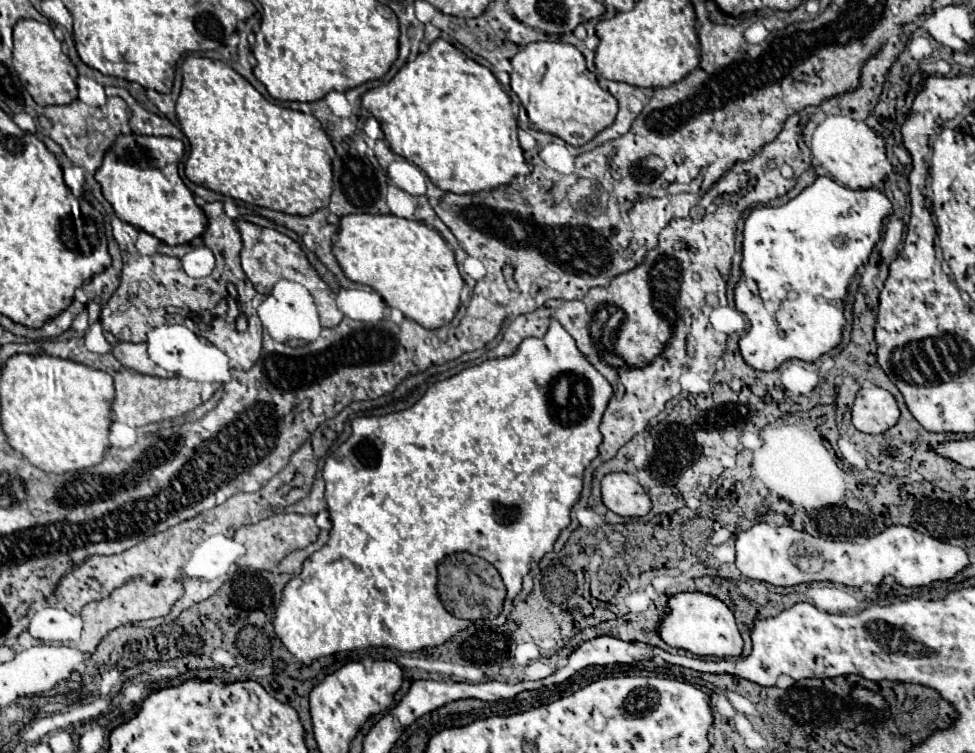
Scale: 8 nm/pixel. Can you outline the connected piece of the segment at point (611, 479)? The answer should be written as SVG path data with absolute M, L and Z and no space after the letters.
M610 472L602 478L602 500L618 516L638 518L650 512L650 498L638 480L626 472Z

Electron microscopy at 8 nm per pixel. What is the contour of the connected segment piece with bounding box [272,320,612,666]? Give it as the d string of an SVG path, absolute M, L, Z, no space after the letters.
M552 320L550 330L544 338L526 338L512 356L486 360L480 366L466 368L464 372L436 382L428 388L428 392L408 410L394 412L380 418L356 418L352 422L352 436L326 460L322 470L326 482L326 504L330 512L330 522L334 524L330 530L328 542L314 552L302 566L300 575L294 576L282 592L280 606L274 610L272 626L274 634L280 642L288 648L300 664L310 666L314 660L346 652L346 650L360 650L360 648L394 648L400 652L416 652L422 648L434 648L448 642L454 634L466 630L471 625L470 621L458 620L440 608L440 599L437 593L437 566L438 562L447 554L458 552L476 552L476 556L484 556L490 564L496 564L500 576L504 576L506 586L506 600L514 600L522 590L522 578L538 566L540 558L552 550L558 534L570 524L570 510L578 502L582 492L582 474L590 460L596 458L598 444L602 440L598 424L612 398L612 386L596 368L580 356L576 342L568 332L560 326L558 320Z

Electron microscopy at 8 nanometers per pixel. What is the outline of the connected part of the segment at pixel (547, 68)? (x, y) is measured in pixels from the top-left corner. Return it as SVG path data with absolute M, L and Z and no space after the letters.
M532 42L524 50L520 50L510 62L514 68L514 72L510 74L512 90L516 92L522 106L526 108L530 126L534 130L554 134L572 146L584 146L598 132L608 128L608 124L612 124L612 120L616 118L616 112L618 112L616 98L610 92L604 92L596 84L596 78L592 72L588 72L584 56L578 48L570 44L562 44L562 42Z

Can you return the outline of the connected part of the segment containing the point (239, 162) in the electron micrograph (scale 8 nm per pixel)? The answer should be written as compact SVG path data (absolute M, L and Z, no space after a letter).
M186 56L182 62L182 76L176 116L190 142L190 156L184 170L188 180L234 200L292 216L310 216L312 212L330 204L332 158L336 152L316 116L268 102L246 78L220 60Z

